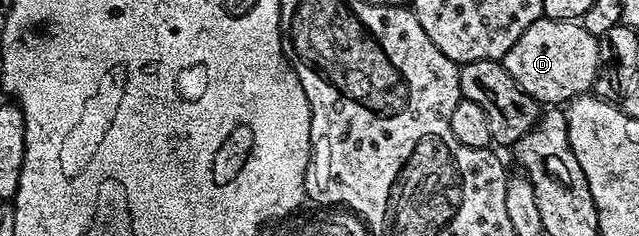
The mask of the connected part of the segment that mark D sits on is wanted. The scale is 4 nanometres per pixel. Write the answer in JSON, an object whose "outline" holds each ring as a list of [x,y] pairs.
{"outline":[[[542,16],[523,32],[521,39],[517,39],[517,43],[513,43],[507,53],[502,54],[501,64],[535,101],[547,107],[559,107],[575,97],[592,92],[595,77],[599,74],[599,42],[600,38],[589,35],[589,31],[585,31],[579,21],[554,21]]]}

